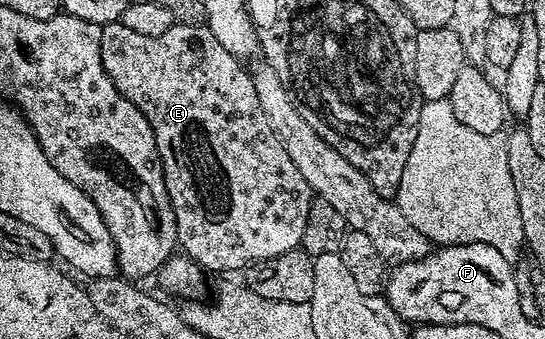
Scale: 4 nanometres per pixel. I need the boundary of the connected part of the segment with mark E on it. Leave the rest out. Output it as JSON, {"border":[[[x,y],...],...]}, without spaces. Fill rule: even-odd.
{"border":[[[121,22],[101,25],[100,34],[100,58],[104,62],[104,70],[108,78],[148,118],[152,126],[152,134],[156,138],[156,150],[162,163],[162,173],[164,174],[164,186],[168,190],[168,198],[172,202],[172,210],[176,214],[176,234],[178,235],[178,248],[185,255],[197,262],[207,273],[213,272],[234,272],[245,270],[251,264],[276,258],[280,254],[288,254],[296,247],[296,242],[301,242],[304,238],[304,226],[308,226],[308,210],[312,193],[308,182],[300,175],[300,170],[296,170],[292,158],[288,158],[288,150],[280,142],[280,138],[272,130],[264,110],[260,106],[260,98],[256,98],[256,86],[254,77],[249,71],[245,72],[243,61],[237,60],[216,38],[212,38],[210,29],[198,25],[184,25],[175,23],[172,30],[167,30],[165,34],[160,34],[160,38],[148,38],[145,34],[136,34],[133,30],[128,30]]]}

